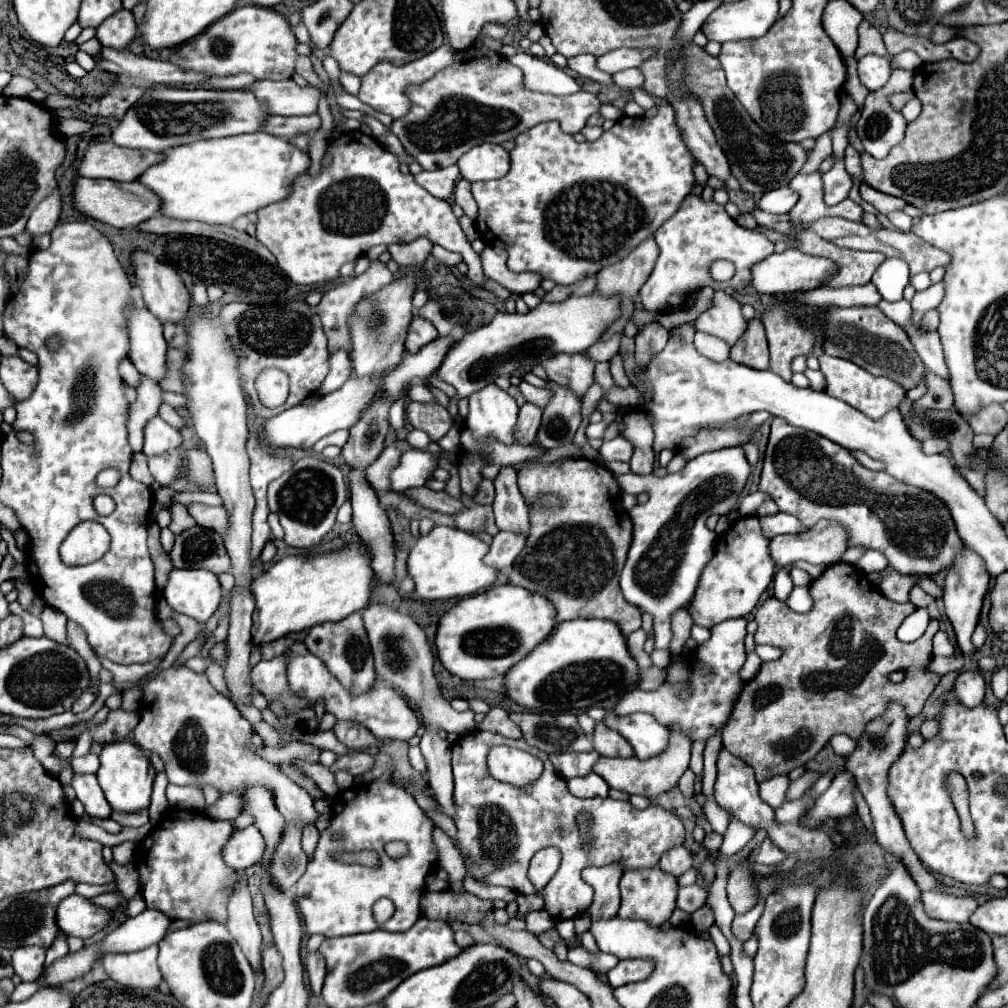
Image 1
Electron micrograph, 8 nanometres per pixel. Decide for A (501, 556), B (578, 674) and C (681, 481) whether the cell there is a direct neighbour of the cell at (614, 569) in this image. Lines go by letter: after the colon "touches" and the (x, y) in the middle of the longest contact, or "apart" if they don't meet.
A: touches (523, 546)
B: touches (596, 618)
C: touches (624, 565)

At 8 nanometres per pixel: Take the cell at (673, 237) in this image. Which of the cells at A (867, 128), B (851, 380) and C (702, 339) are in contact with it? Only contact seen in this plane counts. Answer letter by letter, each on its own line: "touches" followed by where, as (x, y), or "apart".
A: apart
B: apart
C: apart

